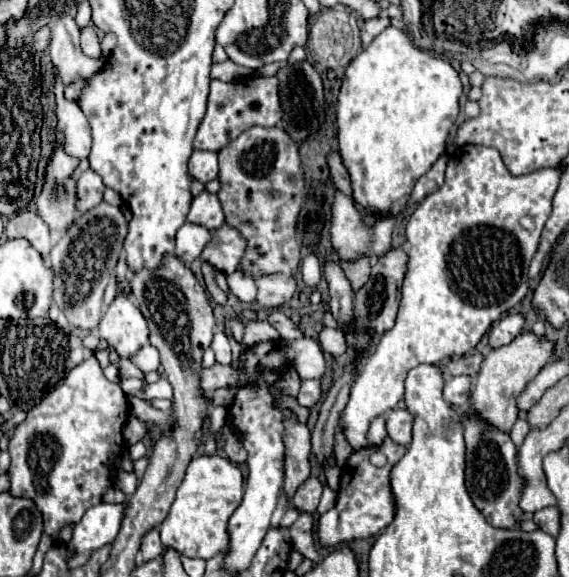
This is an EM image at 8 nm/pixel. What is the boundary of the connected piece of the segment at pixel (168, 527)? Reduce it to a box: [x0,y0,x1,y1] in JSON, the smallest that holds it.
[159,455,243,559]

